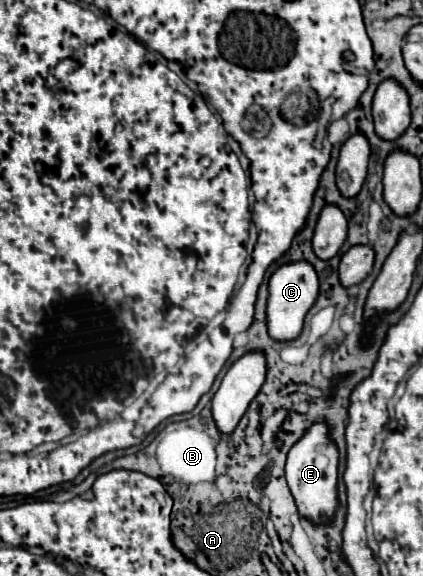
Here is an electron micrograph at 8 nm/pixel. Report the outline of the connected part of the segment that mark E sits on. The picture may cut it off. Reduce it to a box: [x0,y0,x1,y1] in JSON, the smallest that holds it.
[286,424,338,522]

